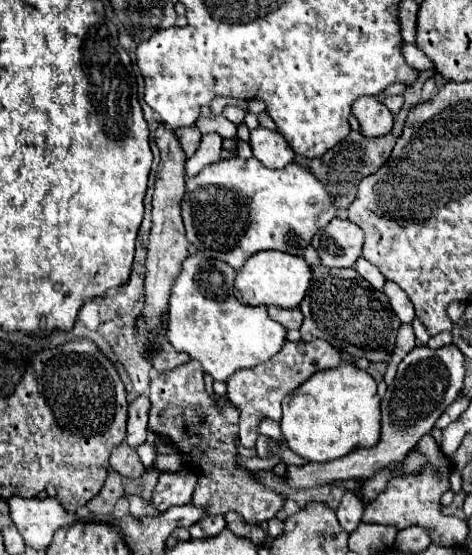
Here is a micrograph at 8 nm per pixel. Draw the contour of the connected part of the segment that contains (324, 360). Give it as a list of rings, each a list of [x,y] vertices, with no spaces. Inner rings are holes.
[[[285,341],[283,349],[277,355],[273,355],[269,361],[259,363],[251,369],[237,369],[237,373],[233,373],[233,377],[229,377],[229,381],[227,381],[227,401],[233,407],[237,407],[241,413],[241,417],[239,417],[241,445],[247,449],[255,447],[255,441],[259,435],[257,429],[263,419],[273,419],[273,421],[281,419],[281,401],[285,395],[295,391],[313,373],[325,371],[325,369],[335,369],[341,363],[345,363],[345,359],[327,341],[315,341],[309,345],[305,343],[305,347]]]

